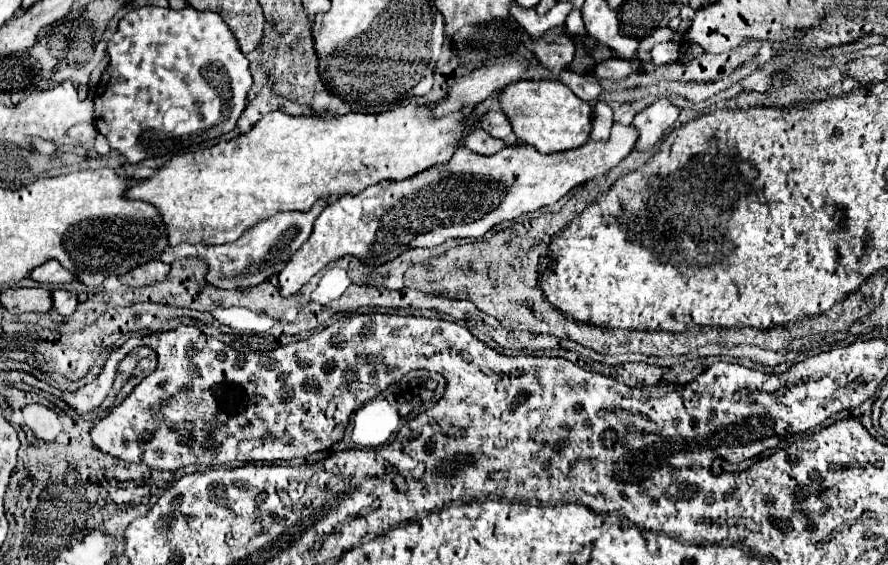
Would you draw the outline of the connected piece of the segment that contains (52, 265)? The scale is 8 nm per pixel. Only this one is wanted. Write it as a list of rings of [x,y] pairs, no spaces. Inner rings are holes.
[[[47,260],[45,264],[41,264],[39,268],[35,268],[31,272],[31,278],[35,282],[51,282],[51,284],[65,284],[73,280],[73,274],[67,272],[67,268],[63,268],[57,260]]]

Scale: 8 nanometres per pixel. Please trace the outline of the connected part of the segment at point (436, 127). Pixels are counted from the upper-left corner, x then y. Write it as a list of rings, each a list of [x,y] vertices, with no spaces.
[[[427,106],[393,108],[393,110],[387,110],[387,112],[381,112],[381,114],[355,114],[355,112],[351,112],[351,114],[333,118],[333,120],[321,120],[321,118],[315,118],[315,116],[289,116],[289,114],[283,114],[283,112],[277,110],[277,112],[265,114],[249,132],[241,134],[241,138],[225,140],[225,142],[219,142],[219,144],[215,144],[215,146],[211,146],[207,150],[197,150],[197,152],[189,152],[189,154],[183,154],[183,156],[171,158],[171,162],[159,166],[151,178],[135,182],[127,190],[125,196],[133,198],[133,200],[149,202],[149,204],[153,204],[159,210],[159,214],[161,214],[161,218],[163,218],[163,222],[167,226],[169,246],[177,246],[181,242],[189,242],[189,244],[197,244],[197,242],[205,242],[205,244],[227,244],[227,242],[237,240],[247,228],[255,226],[257,222],[261,222],[265,218],[271,218],[275,212],[283,212],[283,210],[301,210],[301,212],[305,212],[305,210],[311,210],[311,206],[315,204],[315,200],[321,198],[321,196],[359,194],[367,186],[377,184],[381,180],[403,180],[403,178],[409,178],[409,176],[415,176],[415,174],[423,172],[425,168],[435,166],[435,164],[449,162],[449,158],[453,156],[455,146],[461,144],[461,134],[467,128],[465,126],[467,120],[469,120],[469,116],[463,114],[463,112],[455,112],[455,114],[447,114],[443,118],[435,118]]]

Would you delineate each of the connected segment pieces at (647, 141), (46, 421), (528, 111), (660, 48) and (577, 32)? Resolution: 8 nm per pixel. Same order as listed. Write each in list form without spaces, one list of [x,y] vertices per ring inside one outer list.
[[[657,98],[651,106],[647,106],[633,118],[633,126],[639,130],[639,140],[635,148],[647,150],[657,144],[661,140],[661,134],[667,132],[667,128],[677,120],[677,116],[679,108],[669,98]]]
[[[29,404],[23,410],[25,424],[33,430],[33,434],[41,440],[53,440],[61,432],[61,420],[57,412],[41,406],[41,404]]]
[[[525,80],[497,92],[499,106],[513,126],[515,136],[539,152],[561,152],[583,146],[591,134],[591,104],[575,96],[559,80]]]
[[[661,42],[653,48],[653,62],[655,64],[665,64],[665,62],[675,62],[681,56],[681,44],[679,42]]]
[[[571,10],[571,14],[567,16],[567,22],[565,22],[565,28],[567,28],[573,36],[583,36],[583,34],[587,34],[585,28],[583,28],[581,10]]]

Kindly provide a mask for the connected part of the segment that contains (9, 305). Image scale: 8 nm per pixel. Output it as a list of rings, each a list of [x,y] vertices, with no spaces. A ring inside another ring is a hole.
[[[7,288],[1,292],[1,304],[11,314],[21,312],[49,312],[51,292],[43,288]]]

